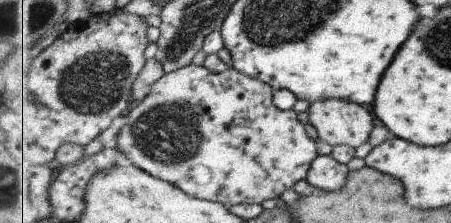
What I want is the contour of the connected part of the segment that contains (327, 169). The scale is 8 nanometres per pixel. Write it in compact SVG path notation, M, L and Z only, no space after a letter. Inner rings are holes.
M330 153L316 157L306 180L318 190L338 191L346 185L349 173L350 169L346 164L337 162Z

